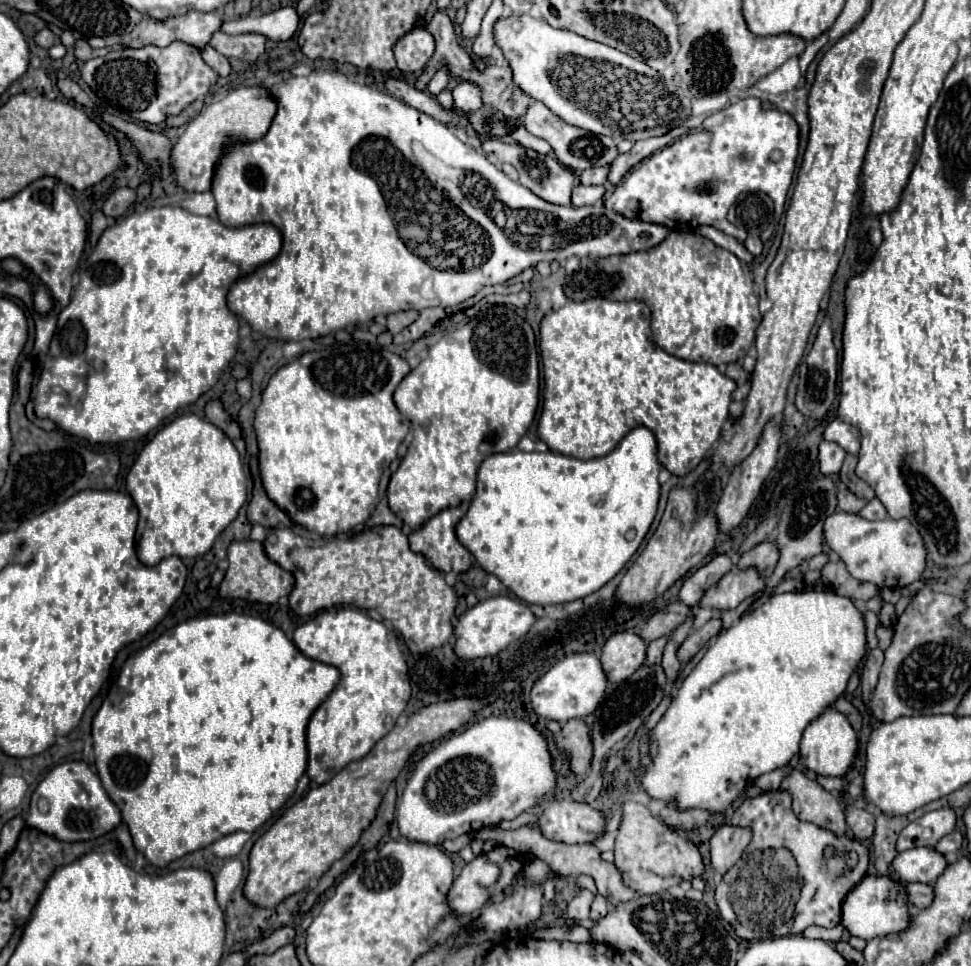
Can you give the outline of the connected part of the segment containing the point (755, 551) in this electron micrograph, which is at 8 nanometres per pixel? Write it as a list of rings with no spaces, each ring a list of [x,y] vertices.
[[[762,542],[756,548],[752,548],[750,552],[746,552],[740,558],[738,566],[740,568],[750,568],[750,566],[752,568],[758,568],[760,574],[764,578],[768,578],[768,576],[772,576],[774,568],[776,568],[776,562],[778,562],[778,548],[776,548],[776,544]]]

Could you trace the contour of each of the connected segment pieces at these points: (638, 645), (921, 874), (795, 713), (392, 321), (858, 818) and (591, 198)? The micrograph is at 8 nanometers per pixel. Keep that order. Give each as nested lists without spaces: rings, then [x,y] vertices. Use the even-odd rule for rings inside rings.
[[[618,632],[602,646],[602,668],[608,682],[622,682],[632,676],[646,660],[646,644],[640,636],[630,632]]]
[[[912,848],[898,852],[892,860],[890,878],[902,884],[922,882],[932,884],[946,868],[946,858],[934,848]]]
[[[790,592],[790,594],[778,594],[772,596],[766,604],[762,604],[760,608],[756,608],[754,612],[750,612],[748,616],[740,618],[738,624],[734,624],[732,628],[728,628],[726,632],[722,632],[714,644],[706,650],[706,654],[702,656],[702,660],[692,668],[692,672],[684,678],[682,686],[678,688],[676,696],[672,698],[668,710],[662,714],[662,718],[658,720],[658,724],[654,726],[649,733],[648,750],[650,750],[650,758],[652,758],[652,766],[646,770],[640,770],[640,774],[658,774],[662,778],[656,780],[640,780],[642,782],[642,790],[660,802],[676,802],[676,810],[684,812],[684,810],[692,810],[692,808],[700,808],[706,810],[710,814],[718,814],[724,812],[732,806],[732,802],[736,798],[740,798],[740,794],[746,790],[750,780],[756,780],[758,776],[778,770],[786,764],[790,764],[790,760],[798,754],[798,744],[802,738],[804,728],[818,718],[830,704],[832,700],[840,698],[842,692],[846,690],[848,678],[852,676],[854,668],[860,664],[862,656],[866,654],[866,626],[864,626],[864,618],[862,612],[854,606],[854,602],[850,598],[838,596],[834,592]],[[672,754],[674,760],[664,760],[664,756]]]
[[[404,310],[404,312],[396,312],[396,314],[388,314],[386,322],[388,322],[388,332],[390,334],[398,334],[402,332],[408,324],[412,324],[418,318],[418,312],[414,310]]]
[[[854,808],[848,816],[848,828],[858,840],[870,840],[874,834],[874,818],[864,808]]]
[[[576,184],[572,190],[572,206],[592,206],[596,202],[600,202],[606,194],[604,186],[582,186]]]

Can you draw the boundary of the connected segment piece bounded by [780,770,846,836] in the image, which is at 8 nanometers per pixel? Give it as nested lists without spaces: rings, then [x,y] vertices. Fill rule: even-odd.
[[[792,770],[780,788],[792,794],[794,814],[800,820],[824,826],[824,830],[830,830],[836,836],[846,834],[844,808],[840,804],[840,798],[826,792],[814,778],[808,778],[800,770]]]

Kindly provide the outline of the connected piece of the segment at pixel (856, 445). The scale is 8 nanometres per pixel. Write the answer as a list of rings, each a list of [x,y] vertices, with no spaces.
[[[834,418],[826,426],[824,440],[838,442],[848,454],[858,454],[858,450],[860,450],[860,432],[854,426],[842,422],[840,418]]]

